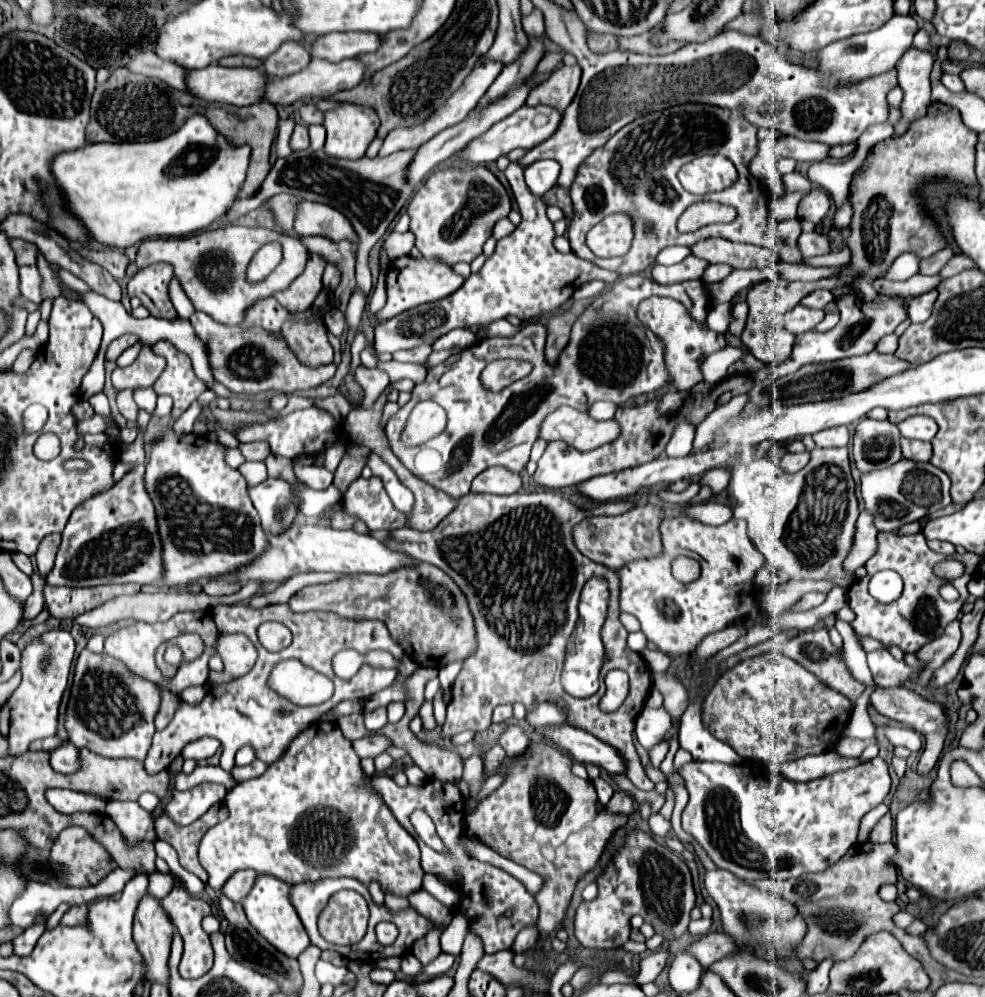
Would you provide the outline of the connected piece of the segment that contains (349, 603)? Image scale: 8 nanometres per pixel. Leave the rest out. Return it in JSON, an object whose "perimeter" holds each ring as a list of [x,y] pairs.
{"perimeter":[[[420,563],[416,569],[414,567],[398,569],[388,575],[352,575],[326,585],[308,585],[298,593],[294,593],[288,605],[292,611],[300,611],[300,613],[332,611],[336,615],[354,617],[354,619],[362,619],[362,617],[380,619],[388,627],[390,635],[400,643],[404,653],[412,657],[416,663],[420,663],[422,667],[444,667],[456,659],[466,659],[476,647],[474,621],[468,611],[466,599],[462,597],[462,591],[446,573],[442,573],[438,567],[428,563]]]}

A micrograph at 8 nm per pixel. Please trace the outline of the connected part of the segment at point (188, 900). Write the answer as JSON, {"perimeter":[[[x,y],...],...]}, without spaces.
{"perimeter":[[[176,883],[172,893],[168,893],[164,899],[160,899],[160,903],[166,909],[166,913],[172,917],[172,923],[176,925],[178,933],[184,939],[184,955],[182,955],[182,961],[180,961],[180,975],[186,977],[186,979],[202,977],[213,966],[214,961],[210,935],[202,929],[202,919],[212,915],[212,909],[208,909],[208,903],[202,903],[198,897],[192,897],[190,893],[186,893],[180,883]]]}

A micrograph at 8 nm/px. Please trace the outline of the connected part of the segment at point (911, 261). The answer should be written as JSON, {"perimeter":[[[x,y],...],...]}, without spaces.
{"perimeter":[[[902,253],[902,255],[898,255],[898,259],[894,259],[890,269],[886,269],[884,279],[906,281],[918,273],[918,267],[920,267],[920,259],[914,257],[914,253]]]}

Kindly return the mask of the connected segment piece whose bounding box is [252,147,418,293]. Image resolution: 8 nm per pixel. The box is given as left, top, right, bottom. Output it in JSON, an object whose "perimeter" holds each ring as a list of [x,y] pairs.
{"perimeter":[[[418,147],[392,153],[388,157],[362,157],[358,161],[346,161],[346,159],[334,159],[328,157],[324,151],[296,151],[286,159],[278,159],[268,173],[266,181],[262,183],[262,189],[256,193],[256,199],[252,207],[258,207],[266,197],[278,195],[278,193],[290,193],[298,195],[306,201],[326,203],[334,209],[338,209],[342,215],[350,219],[354,225],[360,247],[356,255],[356,283],[364,293],[370,293],[372,289],[372,277],[368,267],[368,253],[376,245],[376,241],[388,231],[390,223],[396,219],[404,203],[412,197],[414,187],[408,181],[408,167],[414,159]]]}

